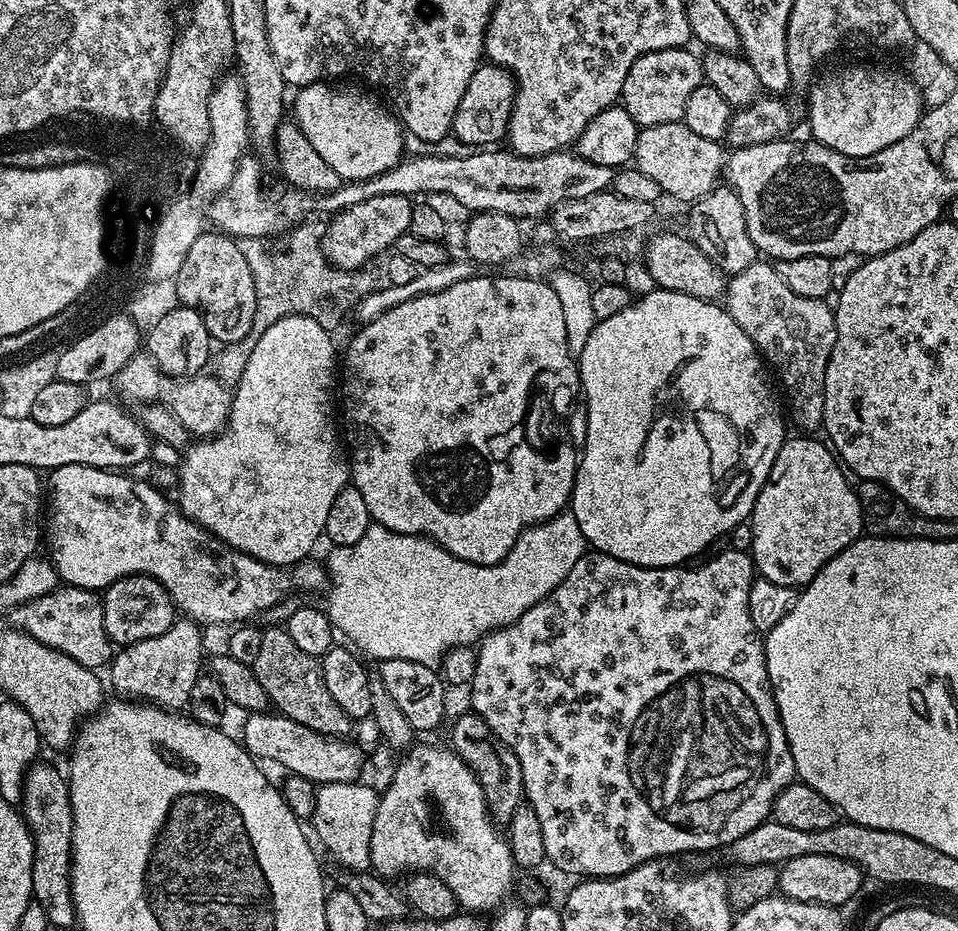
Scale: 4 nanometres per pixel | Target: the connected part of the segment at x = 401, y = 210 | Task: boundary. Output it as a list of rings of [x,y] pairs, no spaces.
[[[382,194],[335,213],[324,230],[324,252],[328,255],[328,261],[336,268],[356,272],[368,266],[364,264],[370,263],[375,256],[383,257],[398,238],[409,235],[413,207],[413,201],[407,196]]]

